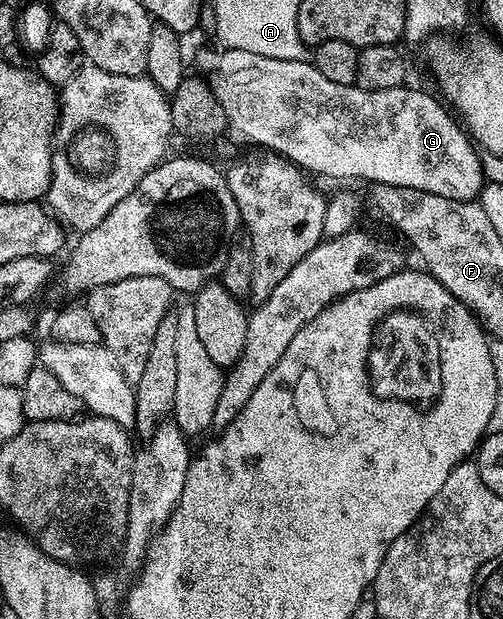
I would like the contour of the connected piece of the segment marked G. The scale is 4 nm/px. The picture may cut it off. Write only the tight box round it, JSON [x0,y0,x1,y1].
[211,49,487,201]

